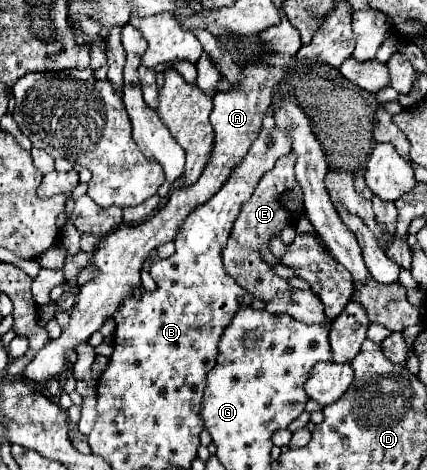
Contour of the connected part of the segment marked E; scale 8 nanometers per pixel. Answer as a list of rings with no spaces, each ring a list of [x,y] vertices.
[[[288,153],[286,157],[278,159],[278,165],[274,165],[274,169],[260,179],[254,195],[242,205],[242,211],[236,217],[230,237],[228,237],[228,243],[222,251],[226,273],[230,273],[230,277],[242,289],[246,289],[250,295],[254,295],[262,301],[268,301],[278,291],[286,291],[288,281],[278,277],[268,267],[268,263],[260,257],[258,249],[260,249],[260,245],[268,243],[272,235],[278,235],[282,231],[282,227],[286,227],[286,223],[290,223],[290,207],[292,207],[292,217],[298,217],[302,213],[300,195],[302,195],[302,191],[298,189],[298,183],[294,179],[294,155]]]

